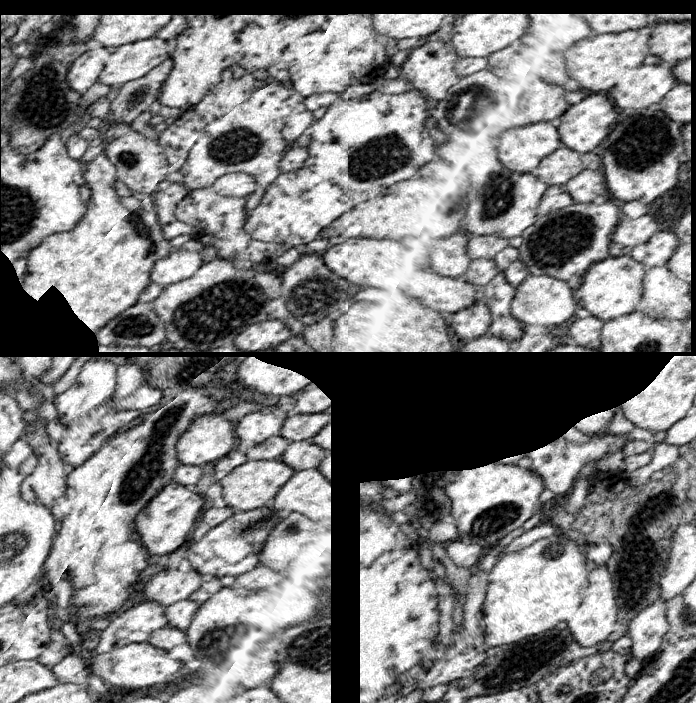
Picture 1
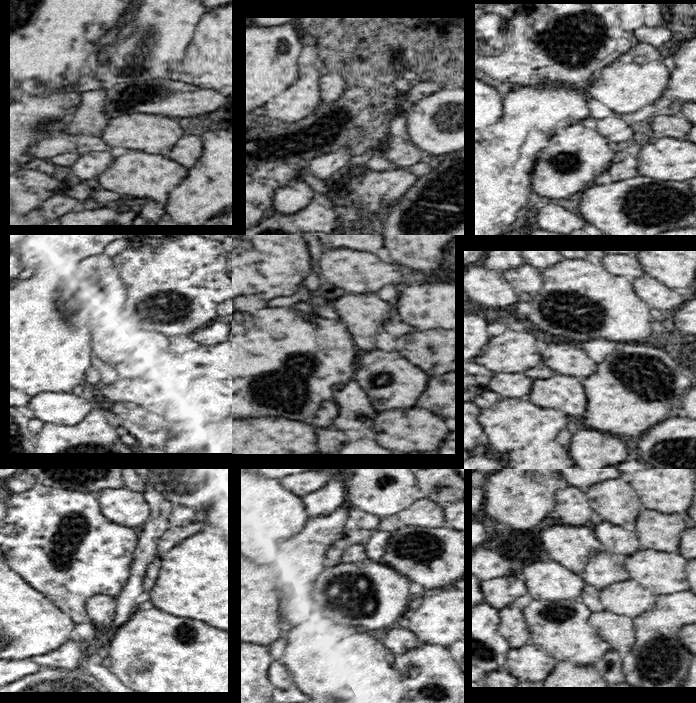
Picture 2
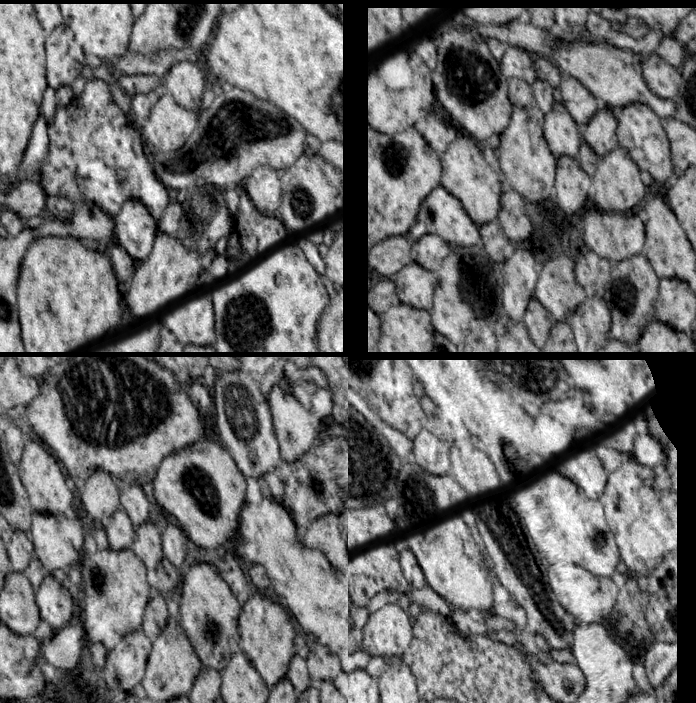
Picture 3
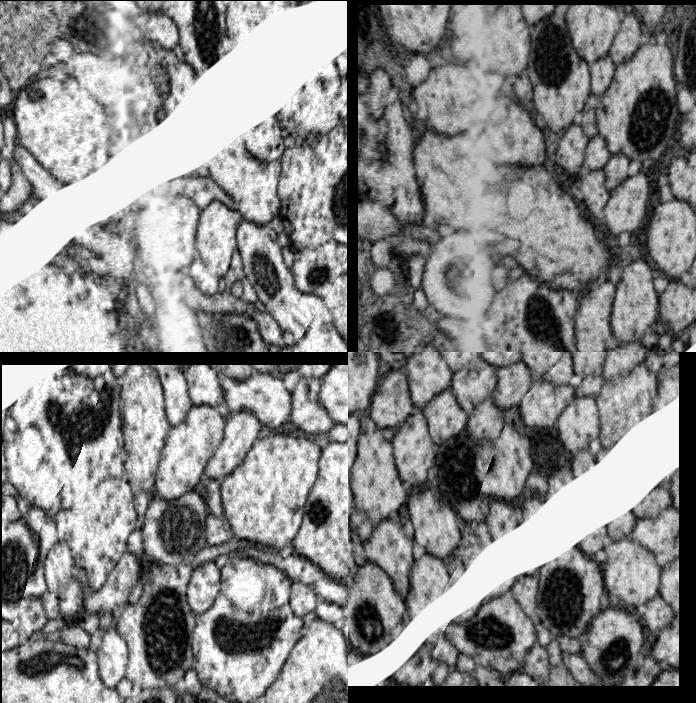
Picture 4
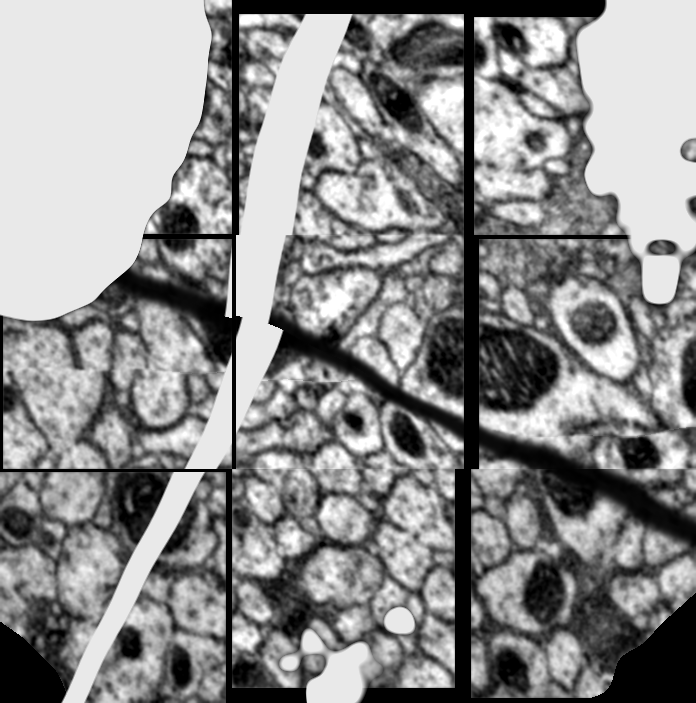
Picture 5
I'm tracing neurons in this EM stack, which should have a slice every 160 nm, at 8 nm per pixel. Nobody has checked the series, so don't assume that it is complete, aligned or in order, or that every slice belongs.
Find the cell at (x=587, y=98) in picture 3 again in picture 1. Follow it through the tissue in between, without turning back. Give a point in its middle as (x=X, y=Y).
(x=505, y=202)

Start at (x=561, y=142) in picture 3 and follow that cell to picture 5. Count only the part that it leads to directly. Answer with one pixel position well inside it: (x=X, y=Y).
(x=264, y=500)

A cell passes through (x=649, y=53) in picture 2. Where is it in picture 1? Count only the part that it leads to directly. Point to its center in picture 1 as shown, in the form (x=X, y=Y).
(x=209, y=437)

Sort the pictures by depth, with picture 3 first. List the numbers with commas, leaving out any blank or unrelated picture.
3, 5, 2, 4, 1

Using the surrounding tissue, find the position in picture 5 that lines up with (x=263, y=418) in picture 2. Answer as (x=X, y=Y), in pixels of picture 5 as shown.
(x=196, y=331)

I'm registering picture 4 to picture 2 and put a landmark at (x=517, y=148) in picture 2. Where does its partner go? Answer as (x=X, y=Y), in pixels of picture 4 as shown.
(x=495, y=186)

